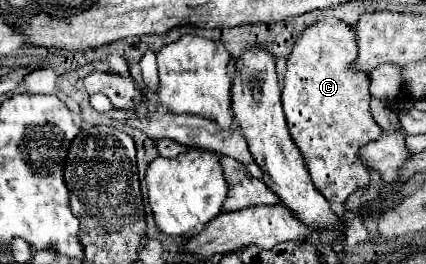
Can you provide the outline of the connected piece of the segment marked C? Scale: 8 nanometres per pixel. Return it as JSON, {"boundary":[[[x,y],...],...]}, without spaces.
{"boundary":[[[328,17],[322,23],[306,29],[294,43],[294,49],[288,57],[282,89],[282,105],[288,121],[288,131],[298,145],[316,189],[334,205],[346,201],[350,193],[362,189],[370,183],[368,169],[360,161],[360,149],[382,137],[382,127],[370,115],[370,75],[366,71],[354,69],[358,57],[358,43],[354,31],[342,21]]]}

